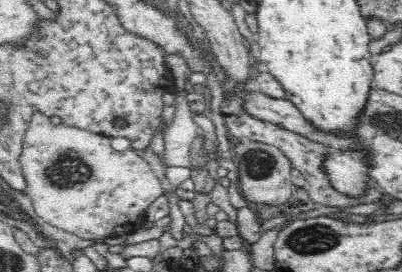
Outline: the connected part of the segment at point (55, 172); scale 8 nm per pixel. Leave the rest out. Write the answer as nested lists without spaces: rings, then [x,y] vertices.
[[[39,110],[32,113],[22,141],[19,163],[26,181],[25,194],[32,201],[34,210],[40,218],[85,240],[105,238],[111,233],[127,234],[142,227],[144,209],[163,195],[161,181],[155,176],[149,163],[137,155],[131,147],[117,151],[111,146],[111,140],[109,136],[75,128],[74,125],[63,123],[55,125],[49,116]]]

